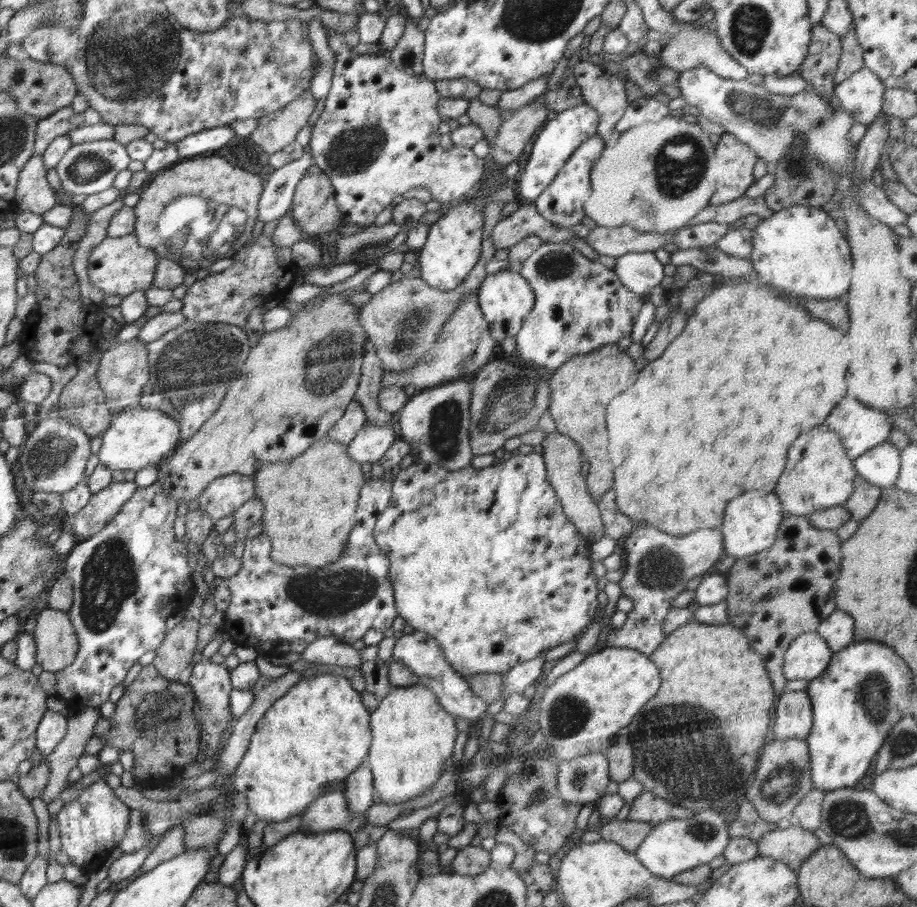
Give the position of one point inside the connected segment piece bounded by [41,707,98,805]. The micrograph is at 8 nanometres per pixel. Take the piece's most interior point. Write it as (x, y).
(80, 726)

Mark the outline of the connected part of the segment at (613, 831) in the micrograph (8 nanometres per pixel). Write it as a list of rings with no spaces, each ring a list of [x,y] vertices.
[[[612,818],[604,820],[597,829],[602,840],[615,842],[629,853],[635,853],[646,835],[652,832],[653,826],[644,821]]]

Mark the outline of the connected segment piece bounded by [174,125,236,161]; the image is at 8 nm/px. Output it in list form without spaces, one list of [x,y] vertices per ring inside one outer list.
[[[220,125],[185,136],[174,145],[177,148],[179,160],[186,161],[202,152],[210,152],[226,146],[235,136],[235,132],[229,126]]]

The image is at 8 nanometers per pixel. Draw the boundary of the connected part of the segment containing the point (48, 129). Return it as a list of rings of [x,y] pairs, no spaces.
[[[66,106],[40,119],[38,128],[38,142],[35,146],[37,155],[43,155],[48,145],[58,136],[66,135],[79,126],[86,125],[83,112],[76,114],[71,106]]]

